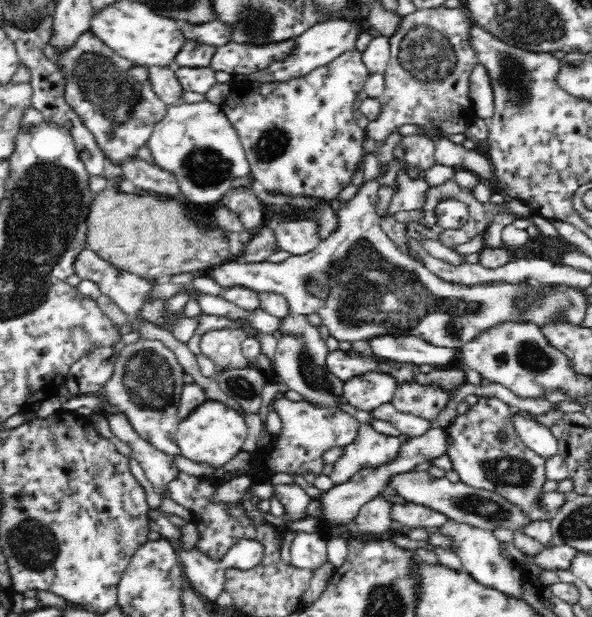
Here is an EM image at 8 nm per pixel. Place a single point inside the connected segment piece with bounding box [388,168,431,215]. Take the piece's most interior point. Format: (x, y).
(411, 194)

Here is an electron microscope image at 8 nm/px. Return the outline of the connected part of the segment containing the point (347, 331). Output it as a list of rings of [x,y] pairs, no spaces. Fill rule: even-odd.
[[[378,180],[366,181],[350,200],[342,202],[337,211],[339,227],[326,240],[320,241],[314,250],[300,256],[292,255],[278,263],[267,260],[250,263],[231,259],[214,266],[207,275],[218,286],[222,286],[222,290],[242,286],[257,293],[284,295],[294,316],[319,314],[330,335],[339,341],[370,341],[374,337],[392,334],[414,335],[422,336],[436,346],[460,349],[486,328],[509,321],[523,321],[518,309],[512,305],[512,296],[522,292],[518,283],[511,285],[505,282],[487,282],[476,286],[449,283],[439,279],[408,252],[402,252],[380,227],[381,218],[376,213],[376,194],[380,188]]]

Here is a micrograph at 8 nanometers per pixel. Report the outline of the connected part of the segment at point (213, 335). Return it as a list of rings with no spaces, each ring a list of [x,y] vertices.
[[[242,329],[210,330],[202,336],[200,350],[215,364],[216,372],[244,368],[248,362],[242,355],[241,346],[246,338],[247,334]]]

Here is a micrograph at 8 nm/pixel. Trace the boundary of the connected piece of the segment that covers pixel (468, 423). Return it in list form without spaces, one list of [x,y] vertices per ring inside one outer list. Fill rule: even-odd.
[[[479,397],[476,404],[469,408],[468,412],[457,415],[455,421],[447,427],[447,455],[451,459],[452,469],[460,477],[460,481],[477,489],[484,489],[500,495],[514,507],[520,508],[530,522],[537,520],[551,521],[550,514],[540,506],[542,486],[547,480],[545,473],[546,459],[528,448],[515,431],[512,415],[513,409],[497,397]]]

